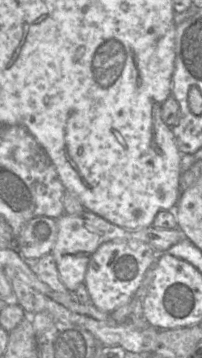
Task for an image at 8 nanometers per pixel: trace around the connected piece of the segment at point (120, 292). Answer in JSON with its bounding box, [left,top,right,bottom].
[84,240,156,313]

